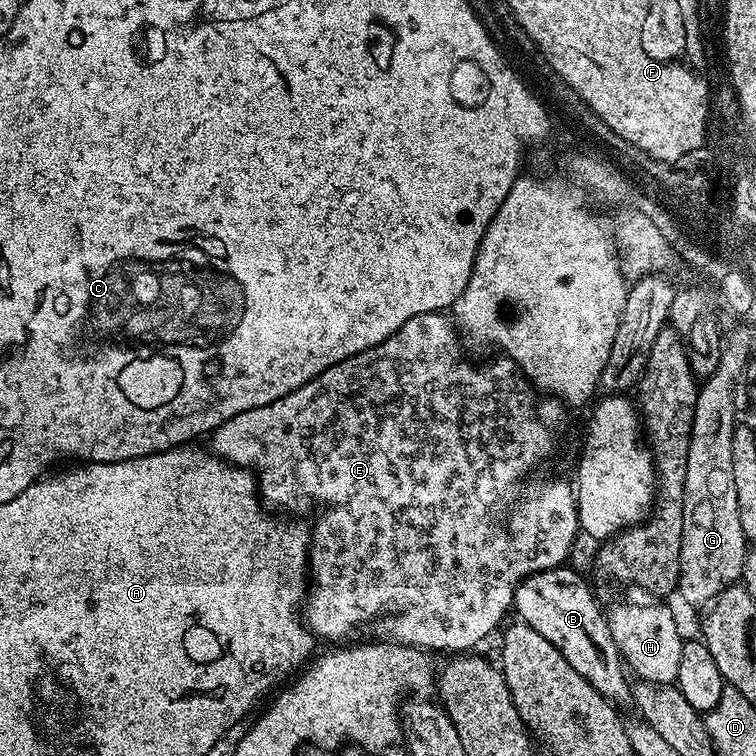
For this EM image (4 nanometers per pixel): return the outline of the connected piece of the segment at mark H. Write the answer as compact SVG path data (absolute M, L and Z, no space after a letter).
M652 602L656 604L616 604L611 609L607 609L606 615L610 634L620 651L620 658L624 661L627 671L633 677L654 682L655 684L675 685L678 678L678 662L682 662L682 650L684 640L680 636L680 628L676 625L676 620L672 617L670 609L664 602Z

